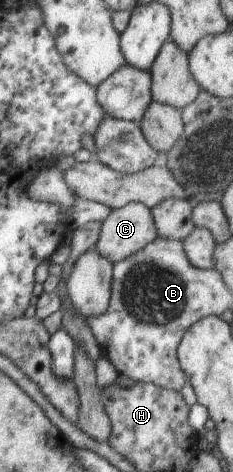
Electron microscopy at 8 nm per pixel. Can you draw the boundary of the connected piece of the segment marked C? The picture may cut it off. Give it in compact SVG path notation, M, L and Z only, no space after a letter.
M131 202L106 217L95 248L115 263L145 249L157 237L159 229L152 209Z

